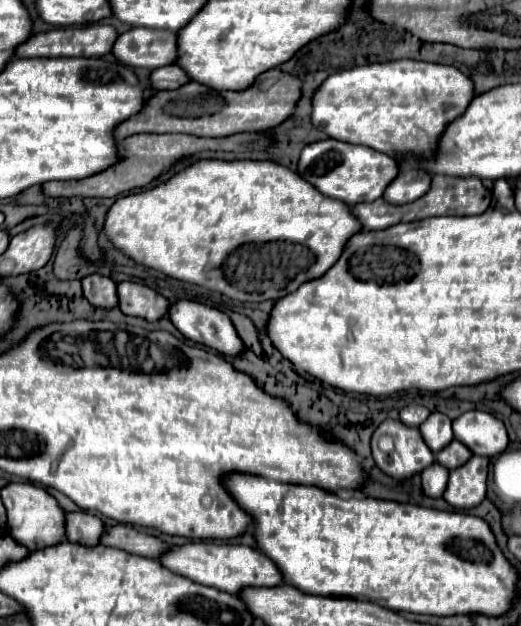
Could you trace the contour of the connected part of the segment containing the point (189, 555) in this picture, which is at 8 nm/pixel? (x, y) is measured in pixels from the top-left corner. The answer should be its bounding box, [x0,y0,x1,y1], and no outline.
[159,542,281,594]

